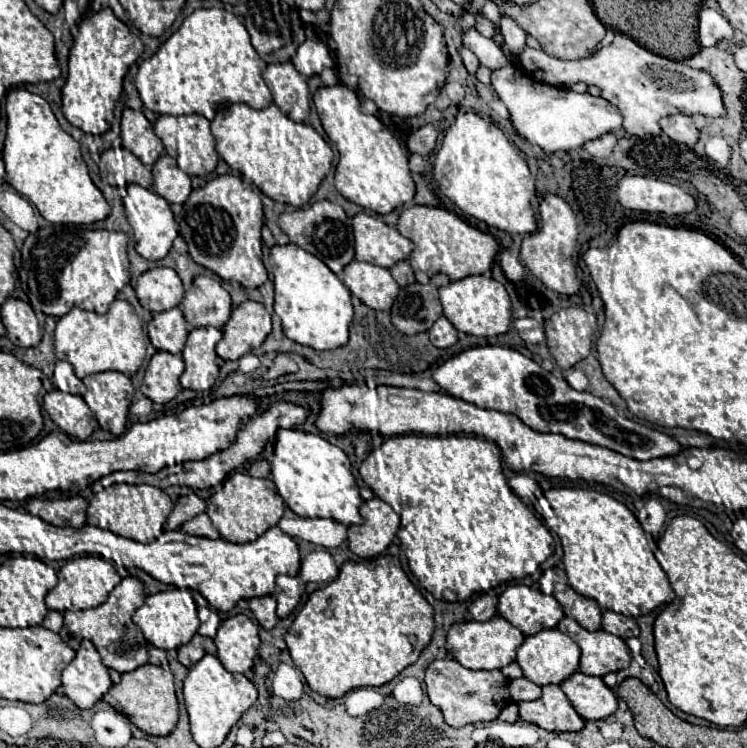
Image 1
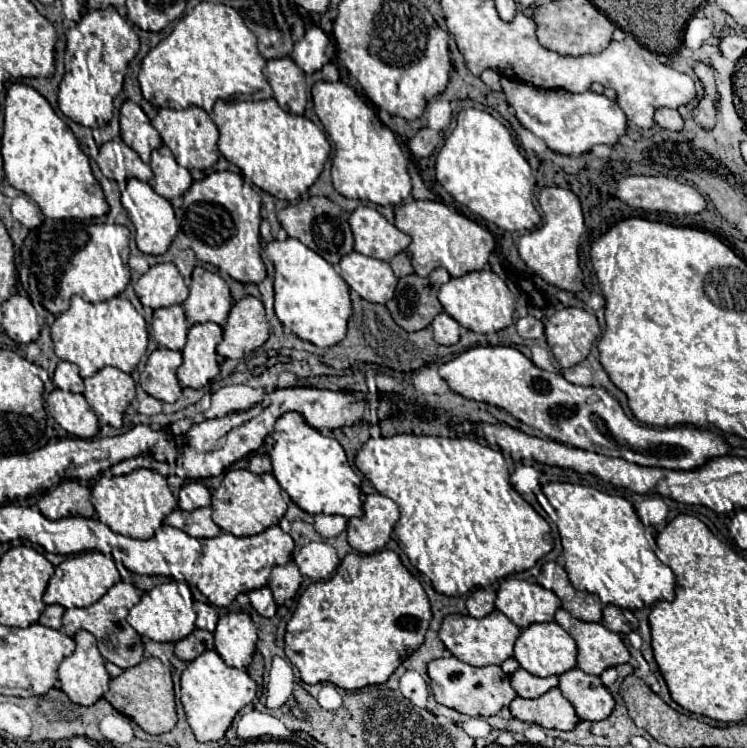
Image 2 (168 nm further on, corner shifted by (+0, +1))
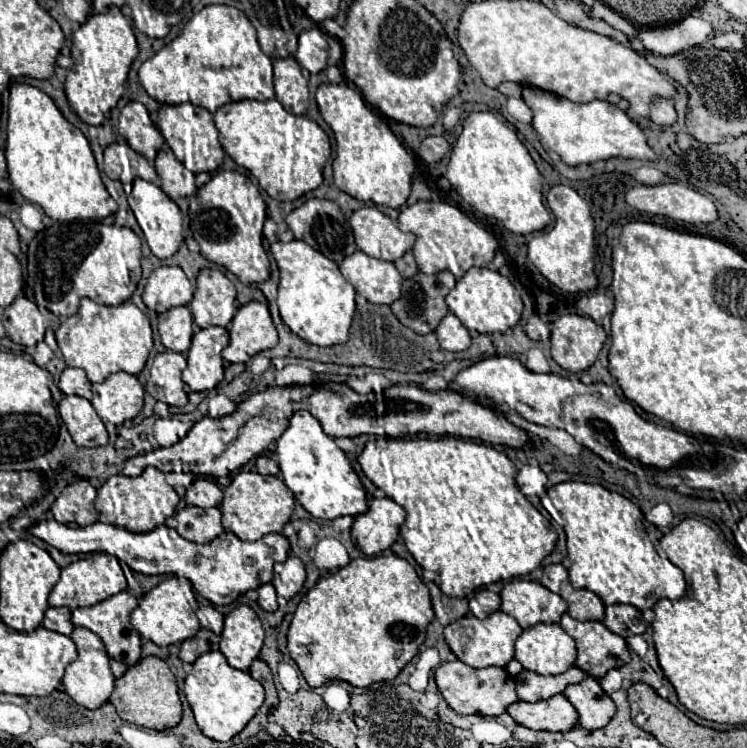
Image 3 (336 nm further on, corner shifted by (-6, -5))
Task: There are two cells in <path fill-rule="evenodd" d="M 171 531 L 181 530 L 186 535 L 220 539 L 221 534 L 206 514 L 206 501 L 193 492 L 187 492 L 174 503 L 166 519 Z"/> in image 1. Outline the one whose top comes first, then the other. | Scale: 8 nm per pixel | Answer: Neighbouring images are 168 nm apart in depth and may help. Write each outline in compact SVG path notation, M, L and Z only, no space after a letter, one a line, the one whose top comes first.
M187 492L174 503L174 509L166 519L167 527L171 531L178 531L185 522L204 512L206 512L206 501L193 492Z
M206 512L201 513L190 519L190 521L185 522L181 525L180 530L186 535L197 536L197 537L207 537L207 539L220 539L221 534L216 529L215 525Z

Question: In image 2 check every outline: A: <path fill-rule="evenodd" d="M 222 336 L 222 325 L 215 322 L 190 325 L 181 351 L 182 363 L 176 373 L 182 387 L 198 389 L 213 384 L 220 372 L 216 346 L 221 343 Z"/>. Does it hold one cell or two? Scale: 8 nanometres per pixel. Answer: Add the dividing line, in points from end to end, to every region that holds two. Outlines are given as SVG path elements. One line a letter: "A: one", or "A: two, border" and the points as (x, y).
A: one

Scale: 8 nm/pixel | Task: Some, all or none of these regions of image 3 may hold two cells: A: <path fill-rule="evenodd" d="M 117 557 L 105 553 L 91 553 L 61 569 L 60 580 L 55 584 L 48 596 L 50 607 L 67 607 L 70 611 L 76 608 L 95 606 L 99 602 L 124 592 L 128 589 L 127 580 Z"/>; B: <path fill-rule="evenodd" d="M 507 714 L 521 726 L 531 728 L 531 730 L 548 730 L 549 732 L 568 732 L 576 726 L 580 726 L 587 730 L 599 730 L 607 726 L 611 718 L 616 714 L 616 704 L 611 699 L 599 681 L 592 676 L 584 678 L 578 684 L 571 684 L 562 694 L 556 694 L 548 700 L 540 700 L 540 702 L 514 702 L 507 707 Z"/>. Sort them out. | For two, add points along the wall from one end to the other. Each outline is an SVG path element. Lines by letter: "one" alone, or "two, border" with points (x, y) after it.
A: one
B: two, border (562, 692), (578, 714), (578, 725)

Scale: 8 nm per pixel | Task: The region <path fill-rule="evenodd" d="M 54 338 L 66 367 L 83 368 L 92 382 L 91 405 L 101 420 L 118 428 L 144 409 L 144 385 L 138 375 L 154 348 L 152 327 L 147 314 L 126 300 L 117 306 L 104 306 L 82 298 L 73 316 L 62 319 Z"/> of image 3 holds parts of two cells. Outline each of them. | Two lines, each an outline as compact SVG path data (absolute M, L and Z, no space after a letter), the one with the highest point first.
M82 298L76 314L62 319L54 338L66 367L83 368L92 383L103 382L115 372L139 375L154 348L149 318L131 300L117 306L104 306Z
M115 372L107 376L103 382L92 383L90 402L104 423L121 429L123 422L134 419L144 409L147 393L137 377L138 375L127 374L127 372Z

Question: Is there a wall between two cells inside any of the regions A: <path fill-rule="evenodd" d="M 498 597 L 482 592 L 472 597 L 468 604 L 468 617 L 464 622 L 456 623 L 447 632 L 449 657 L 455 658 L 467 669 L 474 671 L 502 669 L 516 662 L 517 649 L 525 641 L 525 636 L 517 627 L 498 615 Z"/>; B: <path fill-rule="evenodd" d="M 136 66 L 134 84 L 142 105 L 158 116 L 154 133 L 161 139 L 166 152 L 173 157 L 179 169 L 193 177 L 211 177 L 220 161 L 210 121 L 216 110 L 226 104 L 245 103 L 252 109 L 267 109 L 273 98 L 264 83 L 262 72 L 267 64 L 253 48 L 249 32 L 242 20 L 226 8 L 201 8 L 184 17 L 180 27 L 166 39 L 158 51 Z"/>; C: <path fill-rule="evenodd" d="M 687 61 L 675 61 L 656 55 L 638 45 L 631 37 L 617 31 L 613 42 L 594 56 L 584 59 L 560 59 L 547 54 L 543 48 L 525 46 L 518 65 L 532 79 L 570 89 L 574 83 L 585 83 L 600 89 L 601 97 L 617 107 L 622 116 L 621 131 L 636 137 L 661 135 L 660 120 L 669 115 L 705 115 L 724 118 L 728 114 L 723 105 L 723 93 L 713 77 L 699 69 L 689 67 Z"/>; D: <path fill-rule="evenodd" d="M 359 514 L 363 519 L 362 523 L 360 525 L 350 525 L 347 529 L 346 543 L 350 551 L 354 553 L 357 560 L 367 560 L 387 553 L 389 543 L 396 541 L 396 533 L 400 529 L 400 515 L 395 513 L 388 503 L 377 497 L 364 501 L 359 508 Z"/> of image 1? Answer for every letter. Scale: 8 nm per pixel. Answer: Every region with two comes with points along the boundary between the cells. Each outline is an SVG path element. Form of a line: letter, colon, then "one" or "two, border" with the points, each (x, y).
A: two, border (497, 615), (495, 614), (484, 621), (468, 618)
B: two, border (158, 116), (160, 114), (181, 115), (195, 113), (201, 114), (209, 122)
C: one
D: one

